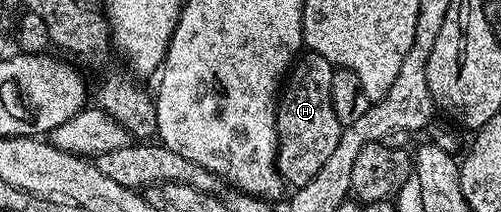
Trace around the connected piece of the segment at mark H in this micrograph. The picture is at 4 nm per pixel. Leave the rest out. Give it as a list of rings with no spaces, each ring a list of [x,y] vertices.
[[[306,50],[292,64],[276,100],[277,171],[288,186],[290,183],[290,188],[307,185],[307,181],[311,181],[319,169],[323,169],[335,145],[339,145],[343,125],[339,117],[335,117],[335,109],[331,105],[331,77],[334,70],[327,57],[319,57],[319,53]]]

